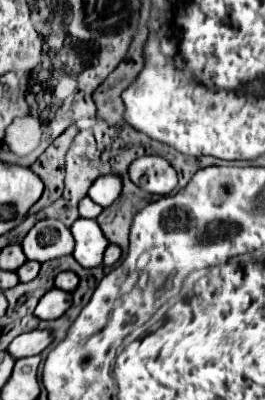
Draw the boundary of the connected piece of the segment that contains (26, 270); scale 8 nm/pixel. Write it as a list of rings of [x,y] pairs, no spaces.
[[[26,261],[16,273],[18,273],[20,281],[26,283],[26,281],[32,281],[32,279],[38,275],[38,271],[40,271],[40,263],[36,263],[36,261]]]

